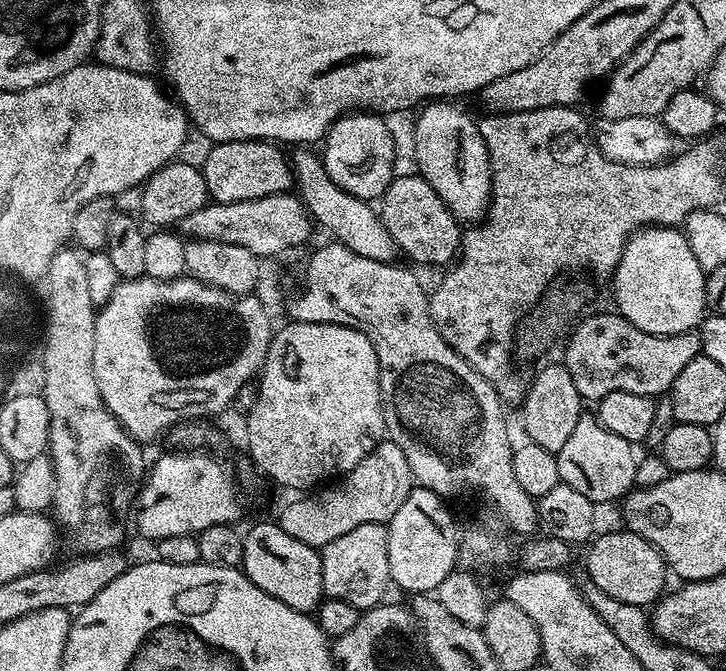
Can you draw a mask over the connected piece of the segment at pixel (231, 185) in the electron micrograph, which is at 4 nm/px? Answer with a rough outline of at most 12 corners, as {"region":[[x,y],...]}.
{"region":[[213,143],[202,171],[215,203],[293,191],[283,147]]}

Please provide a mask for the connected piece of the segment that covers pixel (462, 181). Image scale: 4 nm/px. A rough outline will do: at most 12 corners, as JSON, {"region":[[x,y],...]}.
{"region":[[456,102],[416,120],[415,171],[457,221],[485,219],[492,163]]}

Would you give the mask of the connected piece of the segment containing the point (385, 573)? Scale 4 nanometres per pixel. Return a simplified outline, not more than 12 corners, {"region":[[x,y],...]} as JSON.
{"region":[[387,524],[319,549],[324,596],[375,608],[393,587]]}

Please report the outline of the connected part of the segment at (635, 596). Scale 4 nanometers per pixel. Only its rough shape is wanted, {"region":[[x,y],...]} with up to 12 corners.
{"region":[[627,530],[591,541],[587,579],[618,602],[655,605],[666,565]]}

